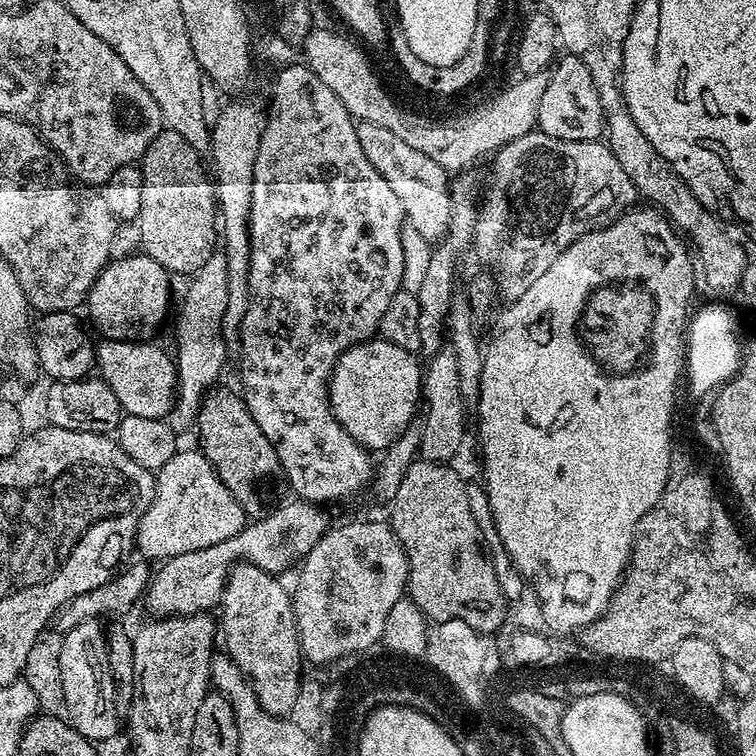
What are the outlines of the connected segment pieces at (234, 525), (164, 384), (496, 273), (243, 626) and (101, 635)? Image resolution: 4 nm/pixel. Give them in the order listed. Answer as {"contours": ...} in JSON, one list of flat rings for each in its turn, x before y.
{"contours":[[[203,451,178,452,155,473,156,493,136,531,135,547,149,561,163,562,169,556,186,554,186,550,202,550,214,542,226,542,243,530,246,517,242,506,226,490,214,466]],[[101,339,96,344,95,367,99,379,105,380,110,390,114,390,114,398,118,398,121,413,163,420,176,403,176,362,156,342]],[[533,130,514,138,502,146,491,157,492,173,486,176,486,187,479,203,480,213,474,226,471,251,489,268,497,293,511,302,522,298,532,283,570,246,588,230,590,220,600,217,614,208,613,215,623,216,637,203,638,193,634,182,626,178,626,170,618,163,618,158,609,150,603,139,563,140,550,138,550,134]],[[238,564,228,576,228,582,224,586,224,624,222,620,222,644,226,647,227,655,231,656,244,672,246,679,252,684,254,694,258,694,258,702,270,714,287,717,294,702,298,699,302,683,300,667,305,667,306,661,301,655,299,626,296,625,296,616,292,609,293,593,288,592,279,584,273,573,262,570,253,564]],[[95,619,86,620,65,631,60,653,65,719,72,728,93,742,112,738,120,732,120,721,114,708,115,688,108,664,106,635,100,624]]]}

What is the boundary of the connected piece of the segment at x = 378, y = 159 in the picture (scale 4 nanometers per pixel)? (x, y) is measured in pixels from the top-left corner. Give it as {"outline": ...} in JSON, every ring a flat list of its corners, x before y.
{"outline":[[359,122,356,125,358,142,362,142,362,150,366,150,366,158,390,182,394,194,402,198,402,206,407,223,411,231,422,234,430,242,443,240,448,232,448,223,452,217,452,203,450,202,450,176,449,173,438,168,426,155,413,150,407,142,402,142,398,134,390,134,390,130,382,130,370,122]]}

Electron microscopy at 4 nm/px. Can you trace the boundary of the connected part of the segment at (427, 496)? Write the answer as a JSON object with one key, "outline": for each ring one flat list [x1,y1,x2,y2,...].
{"outline":[[423,458,416,459,408,468,406,475,402,478,402,486,398,486,398,494,394,494,394,498,390,502,390,508,392,508,390,523,408,559,408,587,406,592,410,599,424,611,429,621,461,620,462,622,466,622,466,626,474,626,474,630,495,634,509,619,508,607,510,607,510,604,509,601,504,598,502,588,498,584,498,576,492,565,492,558,486,551,485,541,482,539,480,531,478,530,478,522,474,522,474,514,470,512,470,498,467,497,468,484,452,467,453,465,451,463,439,464,433,460,425,460]]}

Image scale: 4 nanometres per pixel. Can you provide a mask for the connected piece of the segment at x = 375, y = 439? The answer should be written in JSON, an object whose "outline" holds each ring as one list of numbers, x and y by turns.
{"outline":[[379,338,353,344,340,355,332,371,332,381,328,383,332,412,346,432,364,448,388,449,417,419,418,405,422,400,422,364,416,359,413,353,402,350,402,346,394,346]]}

